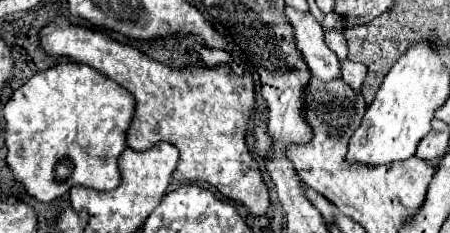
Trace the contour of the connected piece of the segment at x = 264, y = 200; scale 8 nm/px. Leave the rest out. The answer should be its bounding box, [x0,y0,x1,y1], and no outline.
[41,17,271,215]

